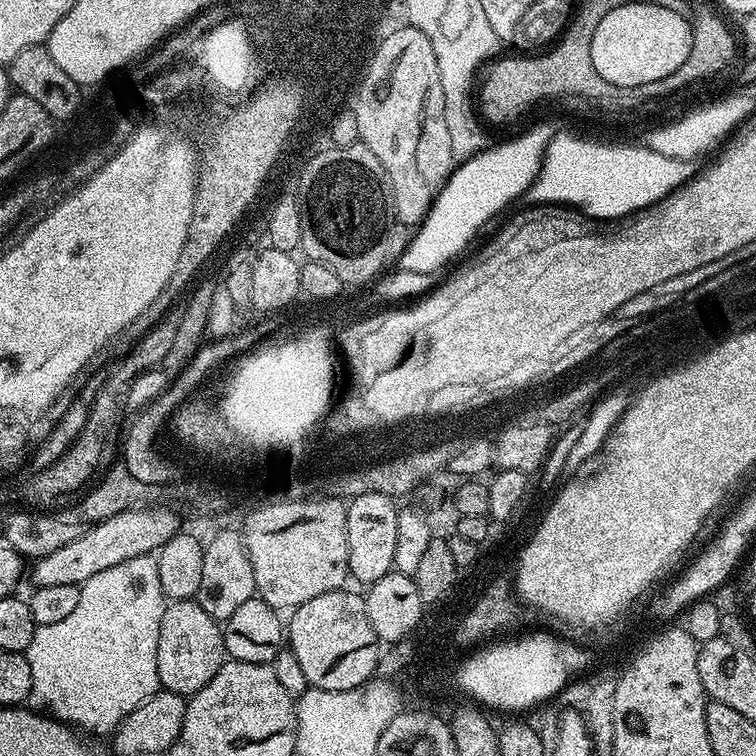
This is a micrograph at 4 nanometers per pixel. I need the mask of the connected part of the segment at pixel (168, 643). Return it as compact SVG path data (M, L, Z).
M195 599L174 600L165 607L158 630L158 678L165 692L177 692L179 696L190 698L226 662L224 634L221 625Z

